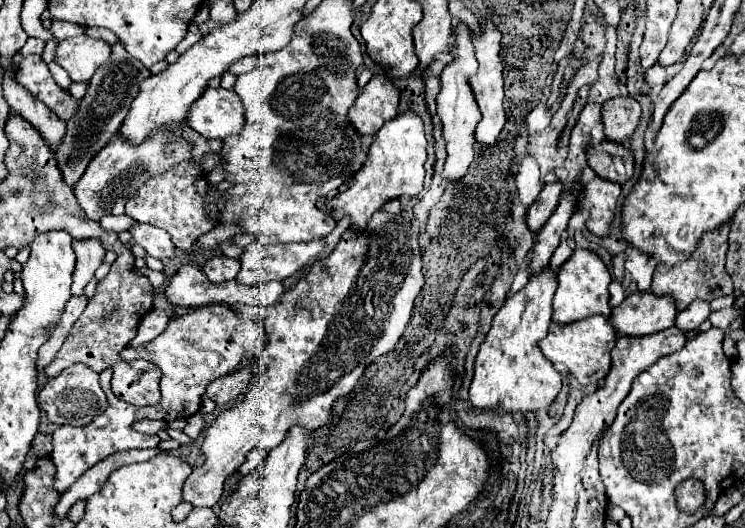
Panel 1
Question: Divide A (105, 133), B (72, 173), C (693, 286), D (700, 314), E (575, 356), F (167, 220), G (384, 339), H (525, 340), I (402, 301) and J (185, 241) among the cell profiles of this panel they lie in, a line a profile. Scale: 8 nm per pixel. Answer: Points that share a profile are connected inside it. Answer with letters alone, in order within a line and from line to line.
A B
C
D
E
F J
G I
H

